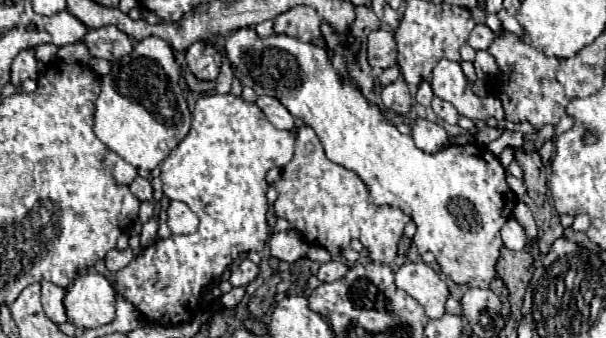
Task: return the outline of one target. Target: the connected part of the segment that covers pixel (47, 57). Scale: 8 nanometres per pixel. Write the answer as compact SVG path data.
M42 44L42 46L36 48L36 58L40 62L48 64L48 62L52 62L56 58L56 52L58 52L58 48L54 44Z

